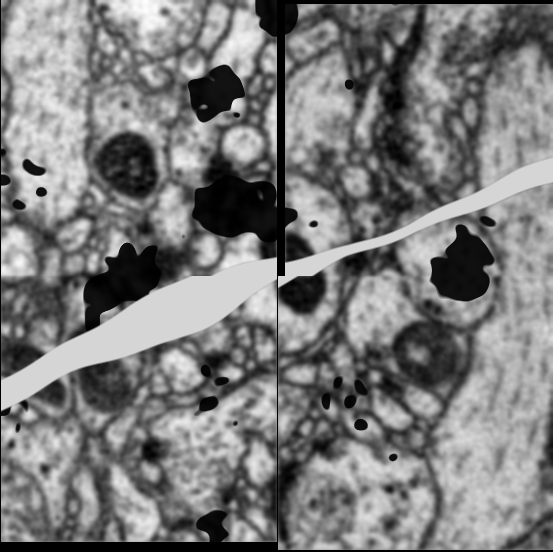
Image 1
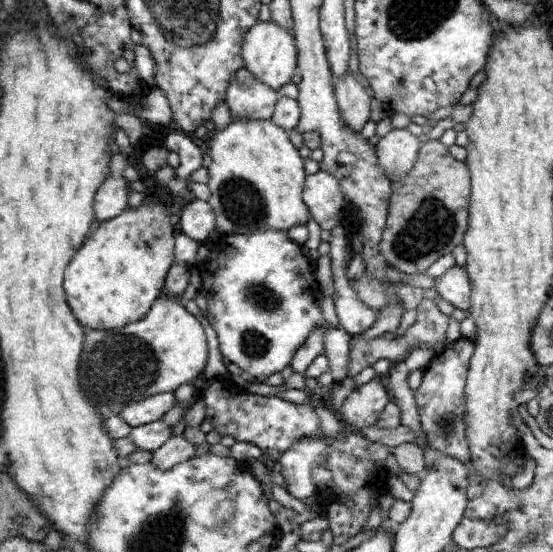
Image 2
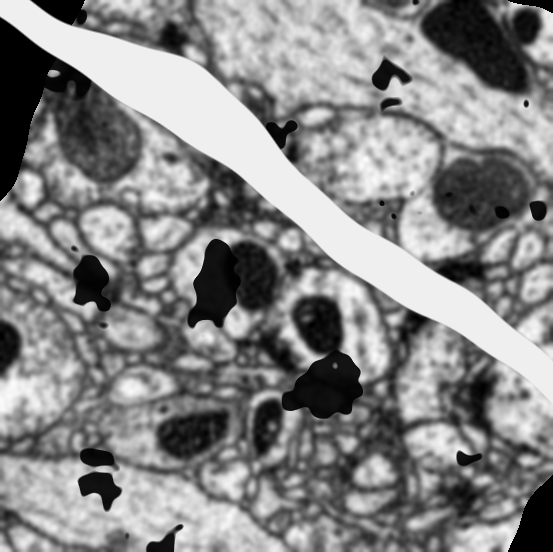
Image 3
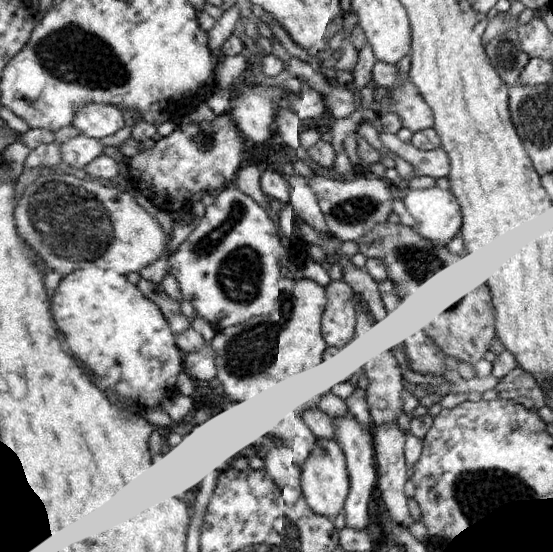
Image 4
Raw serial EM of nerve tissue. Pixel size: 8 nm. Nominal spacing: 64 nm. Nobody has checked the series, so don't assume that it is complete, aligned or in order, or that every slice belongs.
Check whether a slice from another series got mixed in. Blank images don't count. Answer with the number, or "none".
none

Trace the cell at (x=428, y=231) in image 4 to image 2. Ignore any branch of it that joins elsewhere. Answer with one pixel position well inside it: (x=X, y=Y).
(x=453, y=287)

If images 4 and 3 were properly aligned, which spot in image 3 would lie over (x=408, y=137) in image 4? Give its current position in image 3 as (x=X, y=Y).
(x=292, y=515)

